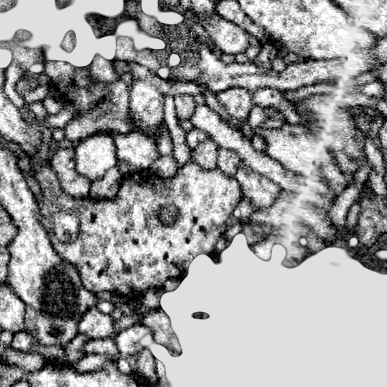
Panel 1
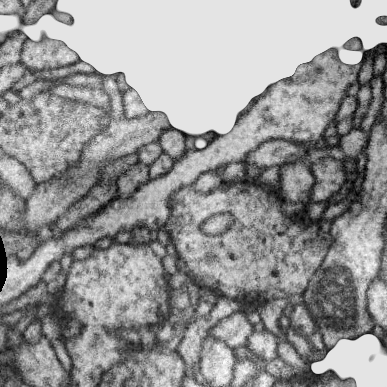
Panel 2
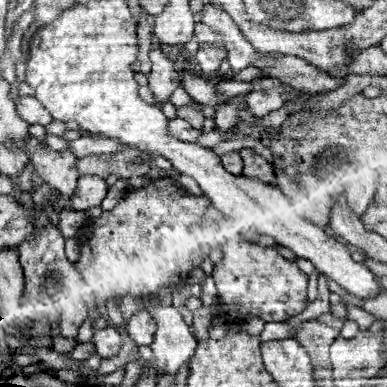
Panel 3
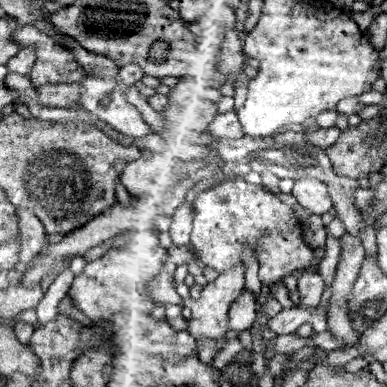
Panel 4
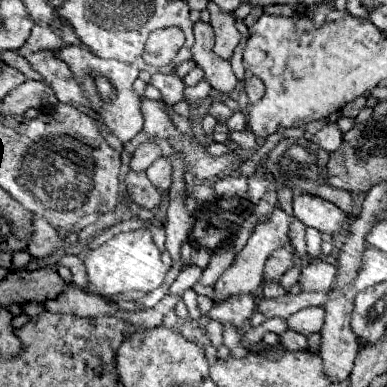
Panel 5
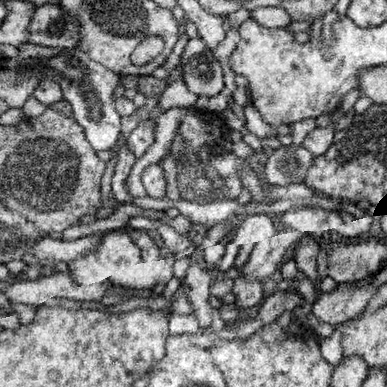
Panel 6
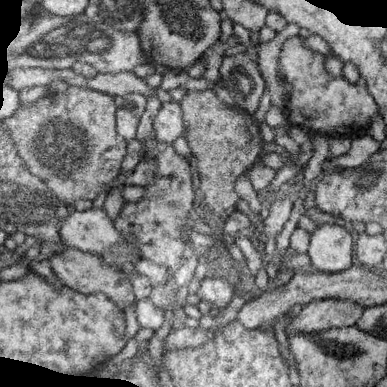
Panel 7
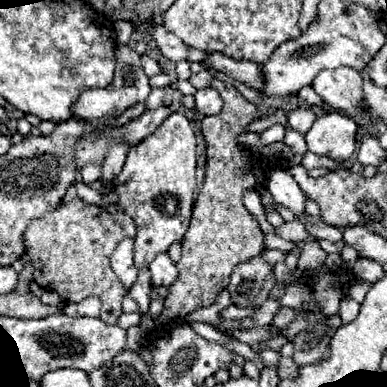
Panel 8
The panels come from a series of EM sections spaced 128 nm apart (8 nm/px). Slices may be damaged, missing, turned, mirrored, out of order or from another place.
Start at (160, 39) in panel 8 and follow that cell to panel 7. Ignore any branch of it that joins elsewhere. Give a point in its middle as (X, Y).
(185, 338)

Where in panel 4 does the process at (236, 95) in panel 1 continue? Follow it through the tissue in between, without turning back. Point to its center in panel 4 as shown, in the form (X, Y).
(105, 99)

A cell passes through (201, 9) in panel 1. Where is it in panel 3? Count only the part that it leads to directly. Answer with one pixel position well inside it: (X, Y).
(209, 57)

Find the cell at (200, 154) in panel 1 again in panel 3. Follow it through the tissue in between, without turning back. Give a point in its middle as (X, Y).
(226, 119)

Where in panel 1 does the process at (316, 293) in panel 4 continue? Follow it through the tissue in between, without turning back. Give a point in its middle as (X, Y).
(94, 326)

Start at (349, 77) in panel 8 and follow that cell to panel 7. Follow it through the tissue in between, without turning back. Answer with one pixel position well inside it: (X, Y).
(320, 316)

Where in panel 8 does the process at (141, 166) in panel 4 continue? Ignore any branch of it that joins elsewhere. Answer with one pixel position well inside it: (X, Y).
(164, 272)

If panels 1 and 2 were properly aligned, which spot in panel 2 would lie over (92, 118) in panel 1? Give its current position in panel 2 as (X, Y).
(296, 126)

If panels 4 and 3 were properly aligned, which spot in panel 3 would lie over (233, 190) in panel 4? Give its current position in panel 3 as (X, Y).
(162, 196)

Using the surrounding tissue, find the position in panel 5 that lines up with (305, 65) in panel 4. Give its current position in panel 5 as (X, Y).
(303, 74)

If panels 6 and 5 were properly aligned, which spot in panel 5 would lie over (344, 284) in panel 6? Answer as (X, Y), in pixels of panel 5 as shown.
(330, 288)

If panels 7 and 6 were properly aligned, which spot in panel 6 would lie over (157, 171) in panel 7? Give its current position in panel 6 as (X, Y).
(140, 182)

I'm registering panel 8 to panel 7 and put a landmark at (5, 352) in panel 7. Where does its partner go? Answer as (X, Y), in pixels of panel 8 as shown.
(8, 30)

